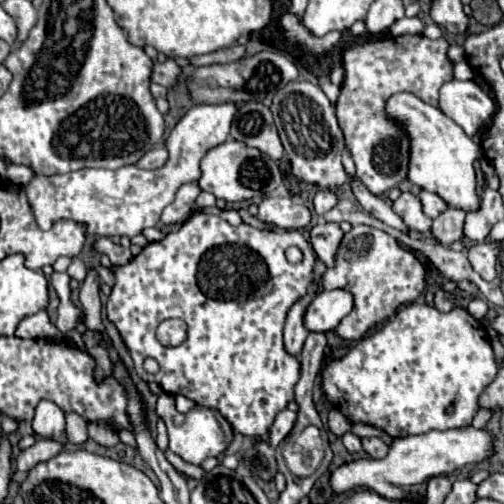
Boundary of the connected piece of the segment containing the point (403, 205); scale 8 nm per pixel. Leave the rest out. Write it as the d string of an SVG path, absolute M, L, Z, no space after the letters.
M402 192L394 202L392 210L404 220L404 224L414 232L428 232L432 226L432 220L422 212L422 204L418 196L412 192Z

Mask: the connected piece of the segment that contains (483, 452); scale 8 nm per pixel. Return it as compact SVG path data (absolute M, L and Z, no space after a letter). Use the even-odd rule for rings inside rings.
M472 426L458 428L458 430L446 430L446 432L426 432L426 434L418 434L418 436L394 438L386 458L380 458L380 460L358 458L358 460L338 466L330 474L330 490L334 496L338 496L342 492L364 486L364 488L374 490L376 494L386 496L388 494L386 484L410 488L432 476L448 474L464 464L490 458L490 454L492 454L492 436L486 430L476 430Z

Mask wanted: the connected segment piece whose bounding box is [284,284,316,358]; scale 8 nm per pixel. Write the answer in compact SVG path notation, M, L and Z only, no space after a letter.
M312 284L310 292L302 300L298 300L298 304L294 304L294 308L290 308L288 318L286 318L286 326L284 326L284 348L294 358L300 356L304 340L308 336L308 332L306 332L306 328L302 324L302 312L306 310L306 304L312 300L314 290L316 290L316 284Z

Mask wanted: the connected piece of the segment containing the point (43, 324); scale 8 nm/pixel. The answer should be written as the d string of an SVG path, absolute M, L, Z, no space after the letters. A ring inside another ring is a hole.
M36 312L32 316L26 316L18 328L16 328L18 338L34 338L34 336L62 336L62 332L50 324L50 318L46 312Z

